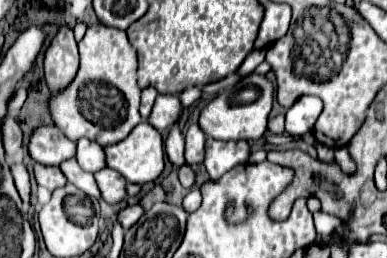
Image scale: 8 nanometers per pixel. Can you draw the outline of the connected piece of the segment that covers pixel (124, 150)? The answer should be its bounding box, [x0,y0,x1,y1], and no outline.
[106,122,164,182]

